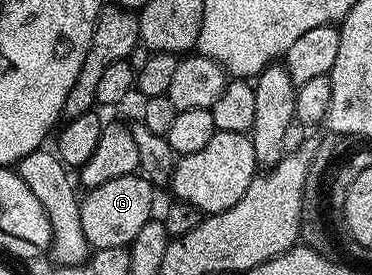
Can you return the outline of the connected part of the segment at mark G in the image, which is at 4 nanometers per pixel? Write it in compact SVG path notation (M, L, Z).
M138 173L122 175L120 179L108 179L100 187L89 190L81 200L80 225L87 243L94 249L104 247L127 248L140 235L144 223L152 220L155 186Z

